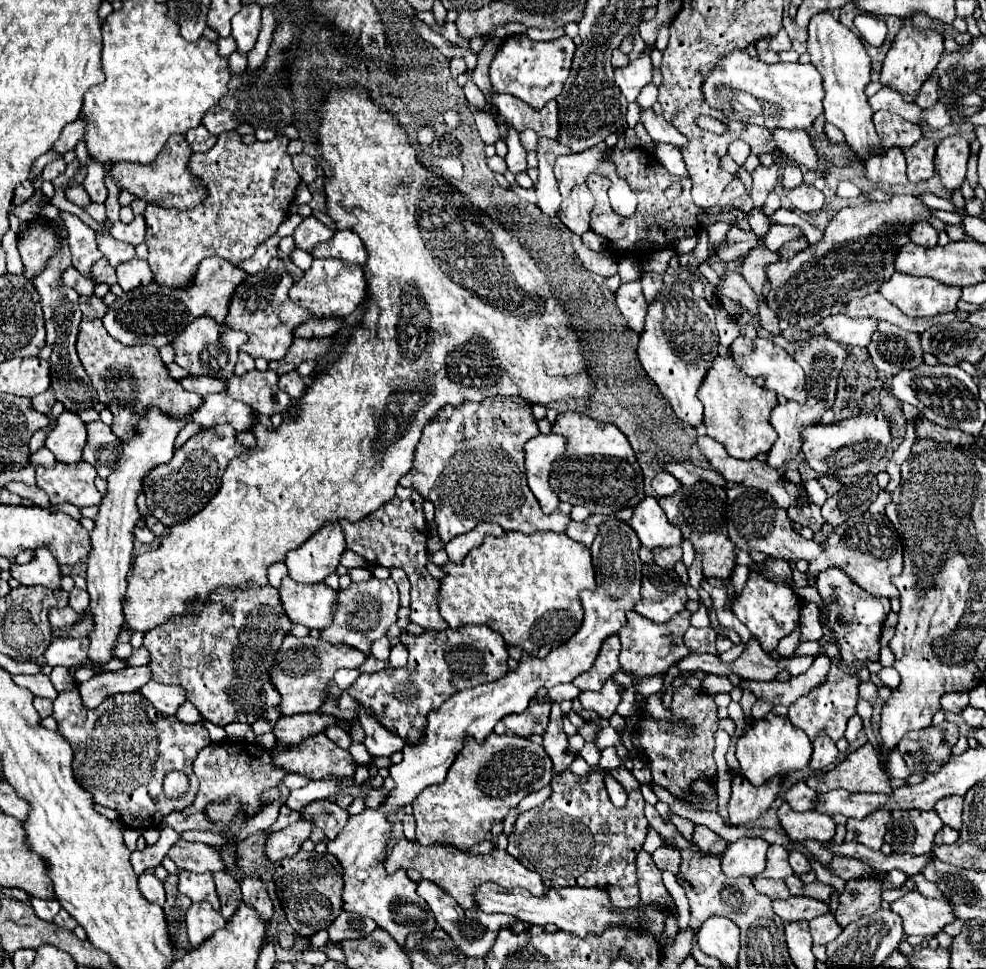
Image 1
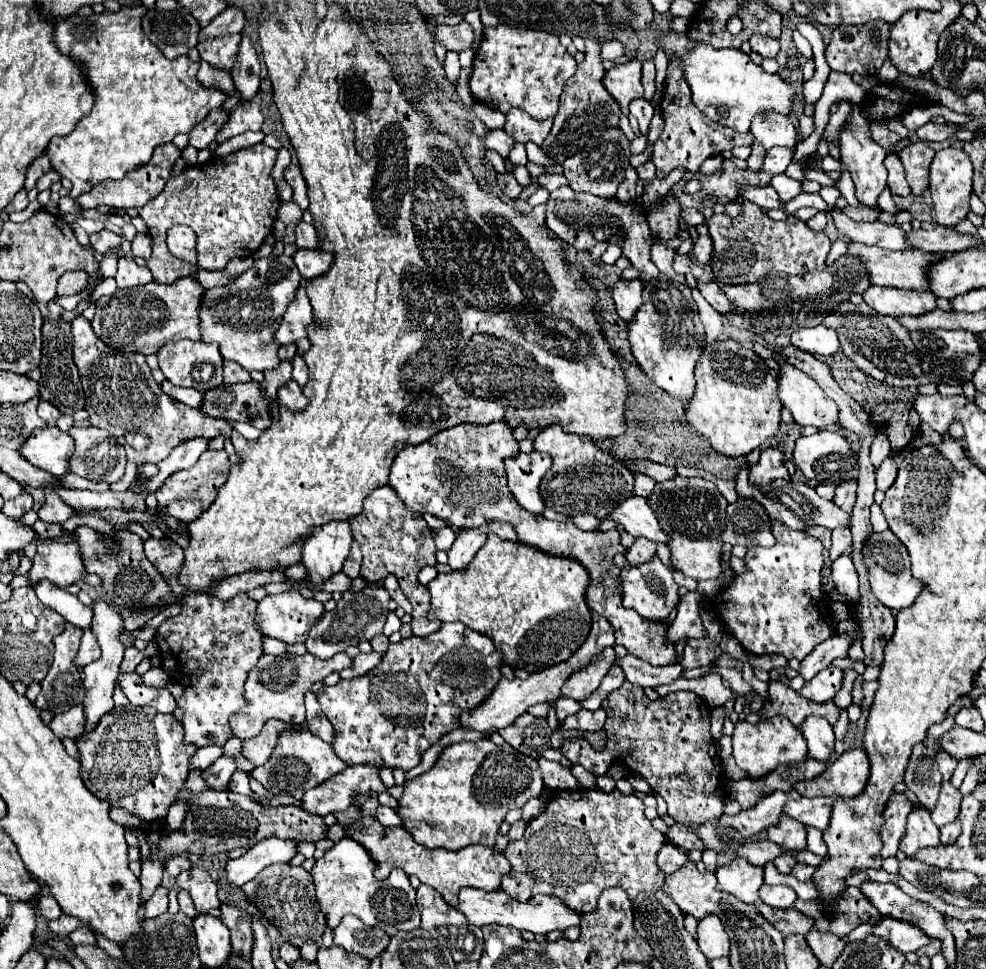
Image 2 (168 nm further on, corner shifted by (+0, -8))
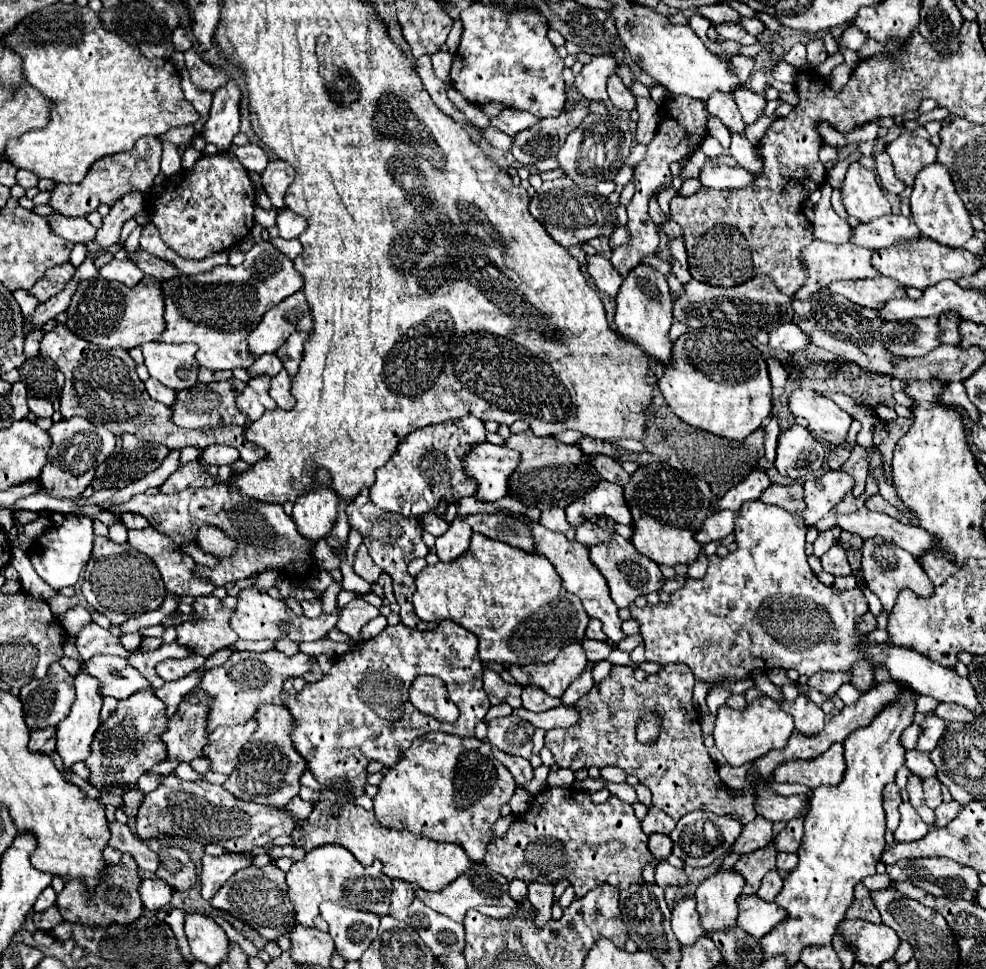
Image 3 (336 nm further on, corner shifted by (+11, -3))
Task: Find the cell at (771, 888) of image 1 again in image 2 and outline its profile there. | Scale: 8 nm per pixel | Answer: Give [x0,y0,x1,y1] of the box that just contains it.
[759,885,797,909]

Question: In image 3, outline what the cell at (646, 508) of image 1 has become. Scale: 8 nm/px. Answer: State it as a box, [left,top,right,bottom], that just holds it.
[566,482,632,526]

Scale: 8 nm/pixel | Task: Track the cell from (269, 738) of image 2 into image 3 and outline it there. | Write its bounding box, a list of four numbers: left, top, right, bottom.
[202,718,256,774]

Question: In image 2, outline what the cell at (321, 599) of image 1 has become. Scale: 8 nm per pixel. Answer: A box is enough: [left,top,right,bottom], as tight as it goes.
[257,589,323,643]

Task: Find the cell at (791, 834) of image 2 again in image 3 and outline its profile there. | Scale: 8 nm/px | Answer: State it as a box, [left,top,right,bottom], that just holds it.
[730,816,772,854]

